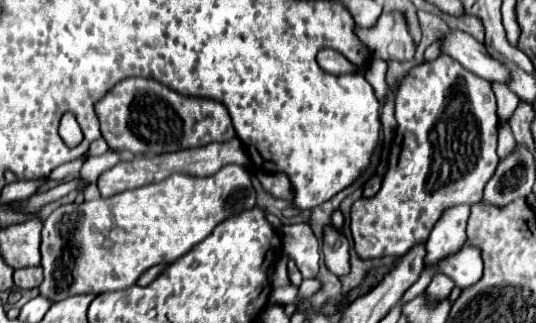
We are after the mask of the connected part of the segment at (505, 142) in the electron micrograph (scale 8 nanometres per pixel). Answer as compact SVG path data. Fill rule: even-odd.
M501 123L499 125L499 145L497 145L499 159L505 159L505 155L511 155L515 145L517 143L515 143L515 137L513 137L513 131L511 131L509 123Z

